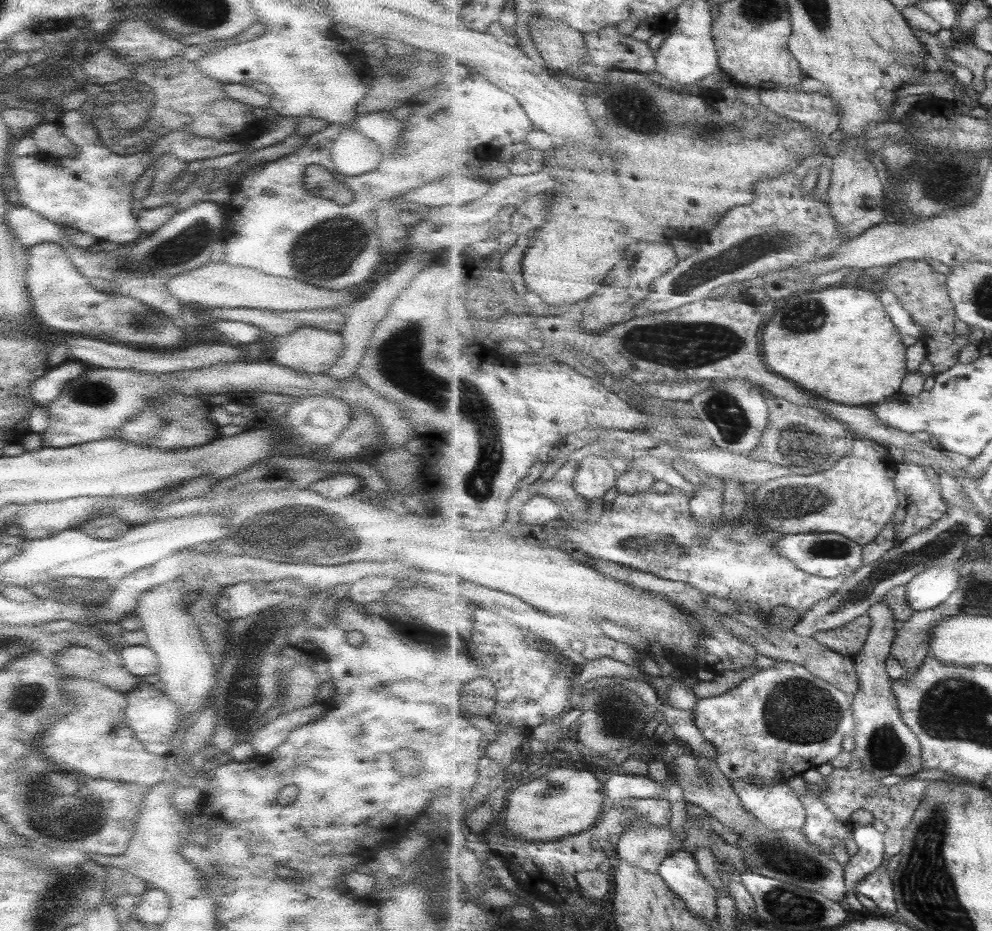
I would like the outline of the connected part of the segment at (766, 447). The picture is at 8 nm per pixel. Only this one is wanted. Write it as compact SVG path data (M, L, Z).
M781 397L768 398L766 401L771 418L758 447L749 454L755 460L789 467L797 475L817 474L835 466L841 457L847 456L857 439L843 423L820 409L798 405Z

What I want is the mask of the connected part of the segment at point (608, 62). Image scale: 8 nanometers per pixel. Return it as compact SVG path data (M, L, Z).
M617 26L605 27L597 32L585 35L586 59L580 66L580 70L587 74L591 82L597 82L597 78L611 70L639 70L639 72L657 71L656 51L649 48L647 41L635 40L633 36L622 34Z

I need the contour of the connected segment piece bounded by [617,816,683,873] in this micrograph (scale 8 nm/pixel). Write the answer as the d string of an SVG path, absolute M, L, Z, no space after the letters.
M640 816L630 822L628 830L618 842L617 856L631 866L657 873L666 856L683 849L682 842L673 839L669 826L653 826Z

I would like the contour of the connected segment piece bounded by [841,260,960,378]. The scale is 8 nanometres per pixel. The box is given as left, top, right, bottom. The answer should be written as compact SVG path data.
M915 260L915 261L902 261L889 267L888 271L885 274L880 276L867 276L867 274L861 274L859 276L858 269L853 269L855 272L851 276L847 276L841 284L843 286L855 286L856 288L869 289L873 293L881 293L883 289L889 289L893 295L895 295L899 302L903 305L903 308L911 314L911 316L917 321L917 324L920 324L923 327L923 336L921 340L925 343L925 346L928 350L927 359L930 360L934 373L932 377L934 378L936 374L945 372L953 368L953 366L959 364L958 358L960 353L960 347L955 344L955 320L957 320L956 308L954 307L952 298L949 294L949 288L947 288L947 278L945 274L939 274L932 267L932 264L929 264L927 261Z

